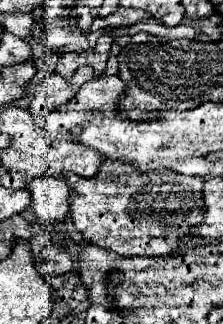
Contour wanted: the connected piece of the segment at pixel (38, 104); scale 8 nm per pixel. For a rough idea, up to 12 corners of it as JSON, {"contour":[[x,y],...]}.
{"contour":[[82,66],[70,80],[44,78],[30,102],[30,112],[44,116],[58,110],[92,78]]}

